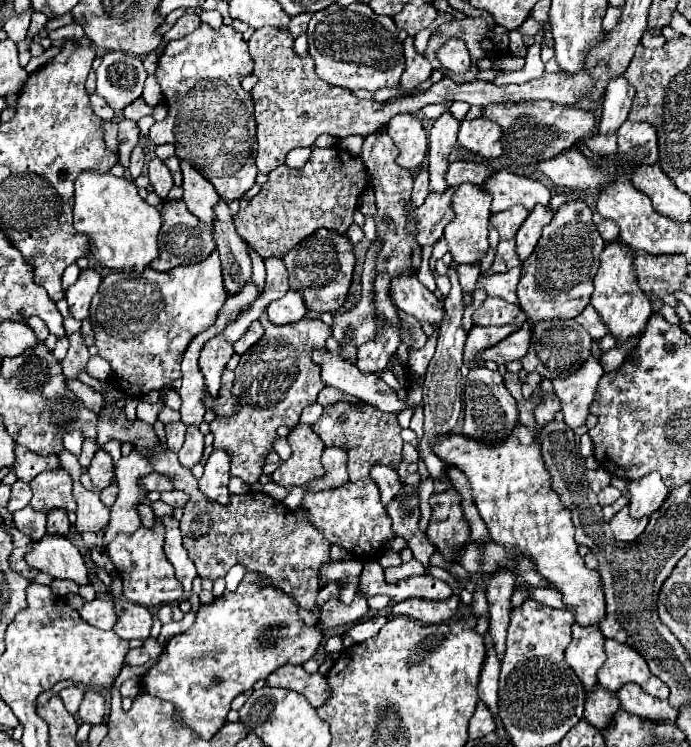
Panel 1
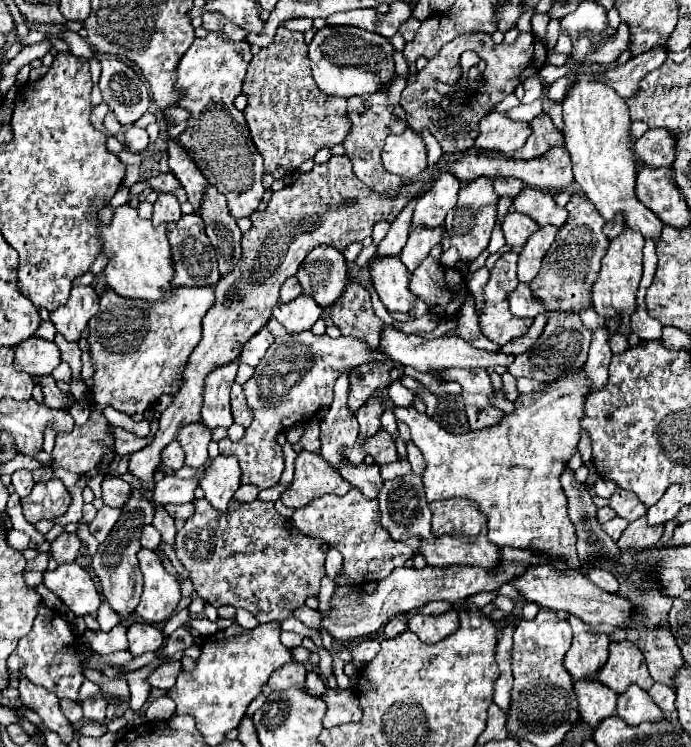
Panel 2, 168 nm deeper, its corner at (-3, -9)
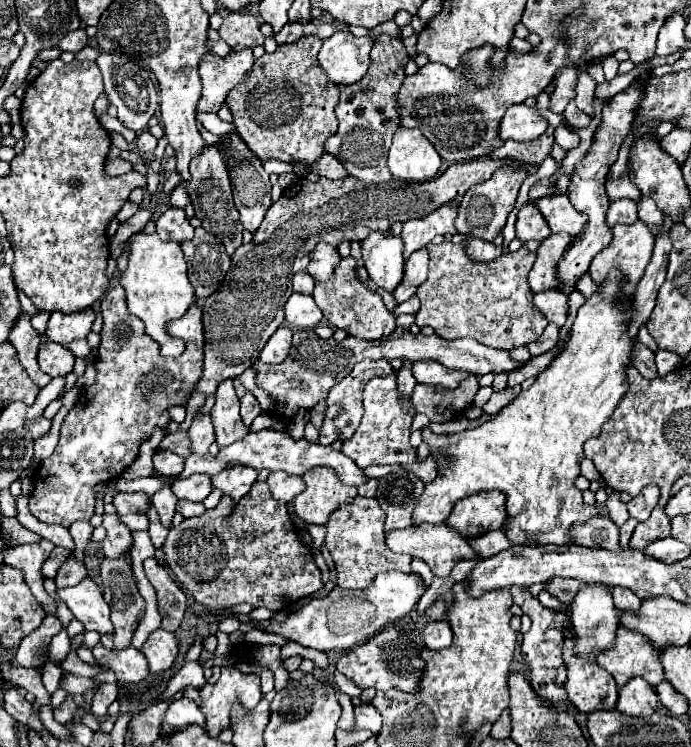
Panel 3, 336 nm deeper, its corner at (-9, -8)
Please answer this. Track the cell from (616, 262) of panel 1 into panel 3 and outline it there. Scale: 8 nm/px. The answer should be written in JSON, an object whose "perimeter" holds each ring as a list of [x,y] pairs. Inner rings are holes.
{"perimeter":[[[637,220],[637,222],[631,224],[631,226],[615,224],[611,230],[613,230],[613,240],[611,240],[611,244],[609,244],[605,250],[601,250],[601,252],[593,258],[593,262],[591,262],[591,266],[589,266],[589,274],[591,274],[591,278],[601,286],[601,284],[607,280],[607,272],[609,272],[611,268],[617,268],[617,270],[621,270],[621,272],[625,274],[623,294],[633,294],[633,290],[635,290],[639,278],[643,276],[643,270],[645,270],[645,266],[647,266],[647,262],[649,262],[649,258],[651,258],[653,244],[655,244],[655,236],[651,234],[651,230],[647,228],[647,224],[645,224],[643,220]]]}

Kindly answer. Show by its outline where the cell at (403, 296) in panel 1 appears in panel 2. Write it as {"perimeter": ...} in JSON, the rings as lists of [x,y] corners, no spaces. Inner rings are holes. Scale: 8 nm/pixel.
{"perimeter":[[[375,257],[369,269],[373,287],[391,313],[409,313],[415,307],[415,295],[409,289],[411,273],[399,257]]]}

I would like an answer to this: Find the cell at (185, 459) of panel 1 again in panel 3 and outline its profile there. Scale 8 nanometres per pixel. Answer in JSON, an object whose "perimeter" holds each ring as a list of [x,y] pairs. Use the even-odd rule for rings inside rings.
{"perimeter":[[[197,414],[189,428],[191,436],[191,452],[207,454],[209,446],[215,442],[215,428],[211,424],[211,414]]]}

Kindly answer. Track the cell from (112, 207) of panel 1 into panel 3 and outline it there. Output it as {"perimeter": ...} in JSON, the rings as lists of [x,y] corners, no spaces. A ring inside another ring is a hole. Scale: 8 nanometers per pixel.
{"perimeter":[[[133,234],[129,266],[123,272],[119,284],[127,294],[127,308],[133,316],[143,320],[145,334],[151,336],[163,356],[179,356],[185,352],[185,342],[181,338],[171,338],[167,334],[167,322],[181,318],[195,304],[195,288],[187,278],[187,262],[183,258],[181,246],[175,242],[163,242],[157,234]]]}

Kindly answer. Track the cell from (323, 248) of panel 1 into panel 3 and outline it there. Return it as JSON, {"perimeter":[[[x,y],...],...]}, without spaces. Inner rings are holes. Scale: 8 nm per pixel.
{"perimeter":[[[319,242],[315,246],[315,250],[311,252],[311,260],[309,260],[309,266],[307,266],[307,272],[317,280],[325,280],[325,278],[331,278],[331,270],[335,268],[335,264],[339,264],[341,256],[337,252],[335,246],[329,246],[325,242]]]}

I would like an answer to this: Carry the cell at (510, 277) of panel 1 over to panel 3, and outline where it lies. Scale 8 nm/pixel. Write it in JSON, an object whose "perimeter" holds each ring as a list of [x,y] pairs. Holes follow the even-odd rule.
{"perimeter":[[[547,290],[547,292],[535,294],[533,302],[545,314],[545,318],[549,322],[557,324],[559,328],[567,322],[567,310],[569,310],[567,294],[559,292],[559,290]]]}

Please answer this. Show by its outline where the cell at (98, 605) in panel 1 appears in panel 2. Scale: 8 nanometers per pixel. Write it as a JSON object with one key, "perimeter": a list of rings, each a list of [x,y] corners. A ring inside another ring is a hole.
{"perimeter":[[[117,625],[111,631],[91,631],[85,629],[83,639],[89,643],[89,647],[99,653],[99,655],[109,655],[121,649],[127,649],[127,627],[125,625]]]}

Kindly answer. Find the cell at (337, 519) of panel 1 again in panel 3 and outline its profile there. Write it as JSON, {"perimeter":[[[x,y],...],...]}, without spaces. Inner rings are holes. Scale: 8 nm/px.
{"perimeter":[[[357,496],[351,506],[343,506],[331,514],[331,522],[327,522],[327,536],[325,544],[331,552],[331,558],[337,568],[337,584],[349,590],[365,590],[371,586],[379,572],[399,570],[411,574],[411,556],[409,554],[395,554],[387,550],[385,536],[383,536],[385,512],[379,508],[375,498],[361,498]]]}

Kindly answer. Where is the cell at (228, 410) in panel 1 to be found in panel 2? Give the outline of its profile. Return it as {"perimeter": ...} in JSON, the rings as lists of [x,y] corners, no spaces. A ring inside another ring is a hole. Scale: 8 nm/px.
{"perimeter":[[[235,383],[231,389],[231,411],[233,411],[233,419],[237,425],[243,425],[243,427],[251,425],[253,413],[249,411],[249,407],[245,403],[245,395],[243,395],[243,389],[239,383]]]}

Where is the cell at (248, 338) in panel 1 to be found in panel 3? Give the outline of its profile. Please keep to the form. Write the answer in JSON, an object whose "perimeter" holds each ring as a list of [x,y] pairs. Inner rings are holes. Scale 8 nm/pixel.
{"perimeter":[[[281,326],[267,342],[267,346],[261,350],[261,362],[267,364],[281,364],[287,356],[289,356],[289,348],[291,348],[291,336],[293,330],[289,326]]]}

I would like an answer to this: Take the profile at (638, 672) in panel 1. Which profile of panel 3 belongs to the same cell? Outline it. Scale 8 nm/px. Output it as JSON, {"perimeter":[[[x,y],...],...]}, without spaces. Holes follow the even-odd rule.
{"perimeter":[[[621,626],[617,630],[615,644],[599,652],[597,662],[615,678],[617,686],[625,686],[635,676],[645,678],[651,686],[663,682],[663,666],[659,662],[659,654],[637,630]]]}

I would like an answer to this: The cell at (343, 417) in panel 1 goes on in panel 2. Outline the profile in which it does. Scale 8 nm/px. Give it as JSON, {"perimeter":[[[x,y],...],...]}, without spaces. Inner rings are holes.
{"perimeter":[[[379,429],[375,435],[365,437],[365,441],[363,441],[361,447],[363,447],[363,451],[365,451],[367,455],[371,455],[371,457],[375,459],[375,463],[377,463],[379,467],[397,461],[395,439],[393,439],[393,435],[387,433],[385,429]]]}

